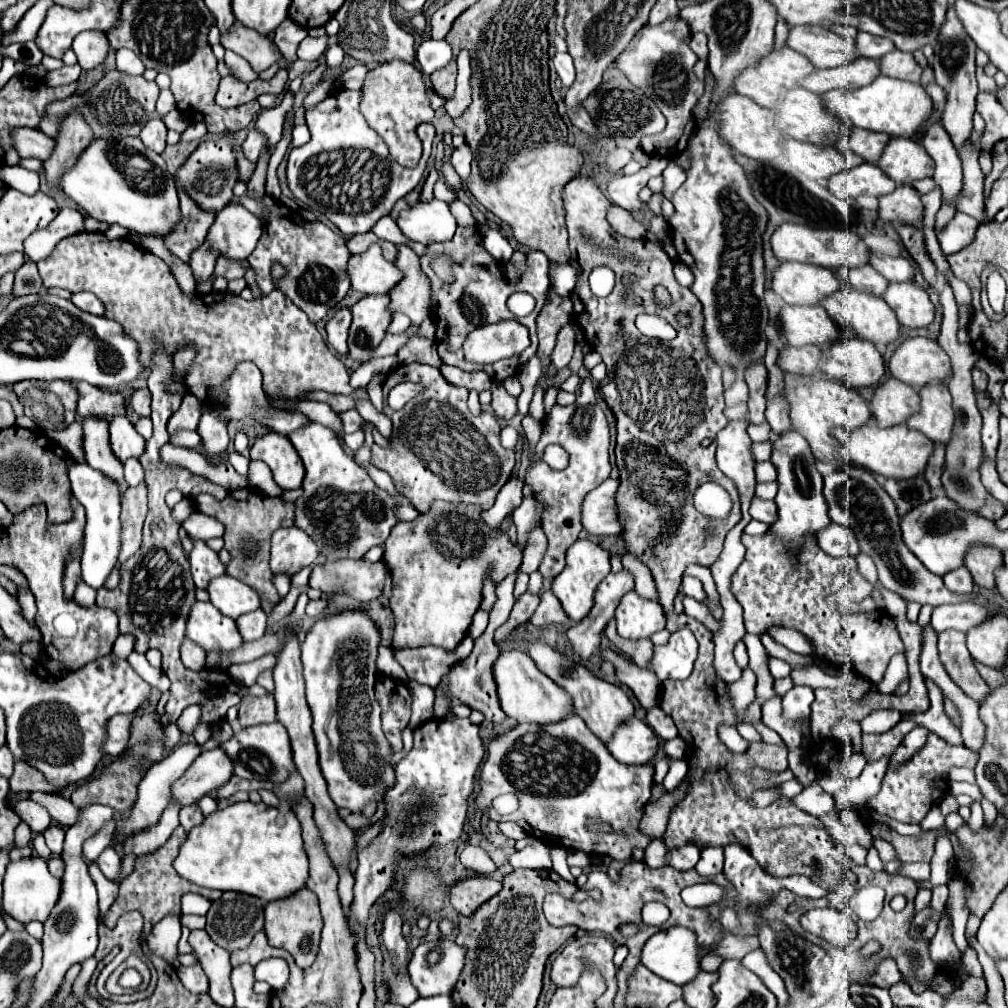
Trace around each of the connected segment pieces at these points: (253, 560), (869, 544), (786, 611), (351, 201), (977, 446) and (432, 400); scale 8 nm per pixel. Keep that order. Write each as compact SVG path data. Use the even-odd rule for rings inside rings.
M252 487L236 489L226 495L224 501L216 501L212 495L198 495L194 499L194 507L200 513L206 513L210 517L216 517L218 521L224 523L226 533L224 533L224 543L226 549L232 555L230 565L226 567L228 575L244 581L252 589L260 593L260 597L268 603L278 603L280 597L272 585L272 571L268 567L270 559L270 537L278 527L288 527L294 525L294 503L284 501L282 497L266 497L254 491Z
M850 465L850 467L842 467L842 469L836 469L834 473L826 475L824 477L824 497L826 497L826 503L832 511L832 513L828 513L830 519L850 527L852 531L856 531L860 551L868 553L874 559L874 565L878 569L878 579L886 589L898 593L906 601L916 601L920 605L928 603L928 605L934 605L934 607L944 605L944 603L962 603L962 601L970 601L970 599L978 597L992 611L1000 613L1000 609L996 609L990 601L986 601L980 595L964 597L964 595L950 593L944 587L942 577L928 571L922 565L922 561L916 559L916 555L902 541L900 515L894 507L894 501L890 499L890 495L886 495L884 487L874 479L874 475L870 471L866 471L864 467Z
M770 531L758 537L742 535L742 543L746 547L746 559L732 577L732 591L744 609L744 625L748 633L762 635L772 627L790 629L792 625L812 641L819 658L835 664L835 657L846 657L854 666L856 673L870 679L872 683L880 683L884 679L892 655L904 651L898 629L894 627L894 619L886 615L884 609L876 609L868 613L842 613L836 609L836 603L858 603L872 593L872 585L858 573L854 557L826 555L818 547L816 539L810 539L806 547L800 547L798 553L792 555L790 551L786 551L784 543L778 543L778 539L770 535Z
M340 89L310 107L306 111L306 125L312 137L306 145L292 149L288 159L288 185L294 197L310 211L326 215L344 235L370 231L380 217L392 211L398 199L420 183L434 139L434 127L420 125L416 135L422 141L422 157L416 167L402 167L396 161L390 161L382 137L366 127L358 105L360 91ZM356 151L368 151L370 157L362 159Z
M944 287L944 291L940 293L940 305L942 305L942 331L938 337L938 345L948 353L950 361L952 361L952 377L946 383L952 399L954 399L954 411L956 411L956 423L954 423L954 431L952 431L952 439L946 445L946 467L942 473L942 485L944 491L950 499L954 499L962 509L966 511L974 511L986 519L998 521L1004 513L1006 507L994 499L986 487L980 481L980 473L978 473L978 465L980 465L980 457L982 457L982 441L980 441L980 429L982 429L982 415L976 407L976 397L974 397L974 387L972 387L972 375L970 369L974 367L976 359L980 357L976 353L976 349L966 343L958 343L956 339L956 331L958 331L958 305L954 301L954 293L950 287Z
M398 365L382 385L384 397L394 387L394 381L418 381L426 391L412 399L402 411L384 407L384 413L394 423L394 431L388 449L372 447L372 465L386 471L396 491L408 497L420 513L426 513L438 499L490 509L514 467L514 451L500 445L498 419L490 413L474 417L466 405L468 391L446 383L440 371L430 365Z

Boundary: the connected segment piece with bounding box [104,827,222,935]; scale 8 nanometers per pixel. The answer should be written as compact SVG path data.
M176 827L176 829L172 831L170 839L168 839L158 851L154 851L154 853L150 853L150 855L140 855L140 857L136 859L136 871L120 885L120 895L118 895L118 899L114 901L114 905L108 909L108 913L104 915L104 919L106 919L106 921L114 921L114 919L118 919L118 915L122 915L122 913L138 911L138 913L142 913L142 917L144 917L144 929L142 929L142 933L148 935L150 927L152 927L154 923L158 923L162 917L166 917L166 915L170 913L181 915L181 898L184 893L190 893L190 891L192 891L192 893L200 893L200 895L208 897L210 901L220 899L220 897L222 897L222 891L198 887L198 885L194 885L194 883L182 879L182 877L174 871L172 863L174 863L174 859L178 857L178 851L180 851L180 847L182 847L184 841L186 841L184 829Z

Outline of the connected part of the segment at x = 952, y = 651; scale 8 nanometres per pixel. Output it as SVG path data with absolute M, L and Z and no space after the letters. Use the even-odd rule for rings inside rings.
M944 631L938 635L938 651L940 651L940 661L946 667L948 675L970 695L970 699L982 703L986 697L988 685L986 681L978 675L974 663L970 661L970 653L966 649L966 633L962 631Z

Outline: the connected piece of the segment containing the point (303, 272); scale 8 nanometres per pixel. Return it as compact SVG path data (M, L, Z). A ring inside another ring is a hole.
M248 195L238 199L246 209L250 209L254 215L258 215L264 225L266 231L262 233L262 237L258 239L256 249L250 255L250 267L256 273L256 285L260 287L262 295L268 295L272 289L282 287L282 291L286 293L286 297L290 297L308 317L312 323L318 323L320 319L324 319L328 315L328 311L338 305L348 289L350 289L350 277L346 271L346 263L352 257L350 249L346 247L346 239L342 235L336 235L330 227L326 227L320 221L304 221L300 213L294 213L292 209L288 211L288 207L280 201L272 201L272 197L264 197L264 205L272 211L272 217L266 219L262 217L260 205L256 201L252 201ZM272 263L284 263L284 267L288 269L288 275L282 281L272 281L270 277L270 269Z

